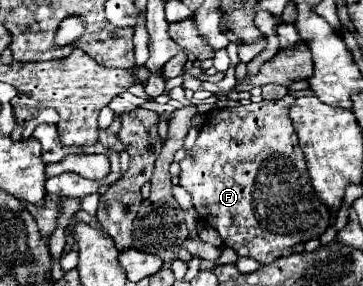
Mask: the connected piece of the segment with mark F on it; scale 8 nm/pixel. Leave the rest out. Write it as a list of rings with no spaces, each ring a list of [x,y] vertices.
[[[287,94],[281,100],[261,100],[209,112],[195,146],[179,164],[179,184],[193,196],[199,220],[215,228],[223,244],[233,248],[237,256],[249,256],[261,264],[271,264],[271,260],[277,260],[295,244],[321,236],[331,222],[329,208],[311,188],[305,156],[289,120],[289,108],[293,102],[295,96]]]

